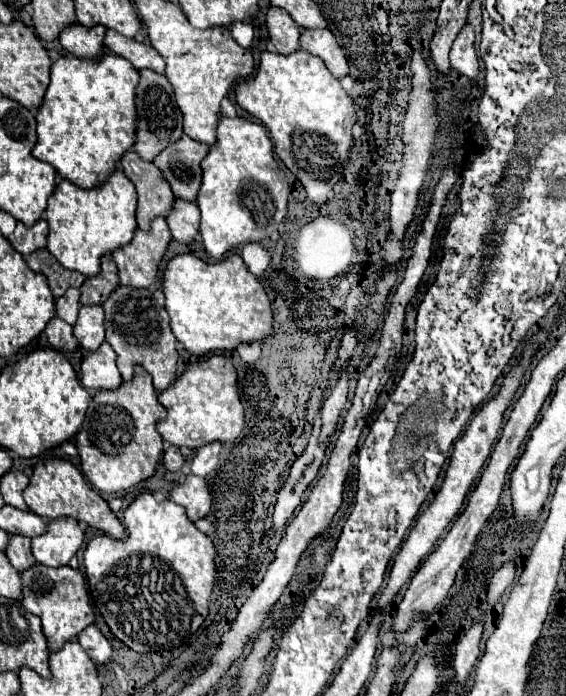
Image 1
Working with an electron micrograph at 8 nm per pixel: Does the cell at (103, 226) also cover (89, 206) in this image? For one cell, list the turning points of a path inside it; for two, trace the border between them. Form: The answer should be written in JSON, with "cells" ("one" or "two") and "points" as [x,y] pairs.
{"cells":"one","points":[[94,218]]}

